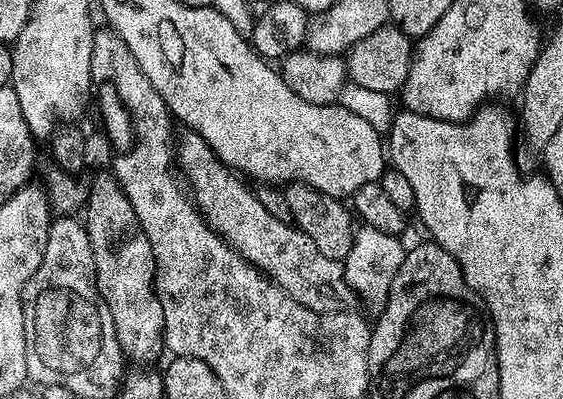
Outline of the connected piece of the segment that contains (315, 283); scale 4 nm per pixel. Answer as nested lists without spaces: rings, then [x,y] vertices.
[[[185,131],[182,137],[180,134],[179,173],[184,184],[191,190],[195,204],[201,210],[201,216],[205,218],[205,222],[247,264],[253,265],[269,280],[275,282],[283,290],[285,296],[295,299],[295,303],[299,303],[316,313],[344,313],[354,308],[355,294],[345,278],[344,264],[340,261],[327,259],[327,255],[323,255],[323,251],[319,251],[319,247],[315,247],[315,243],[311,243],[311,239],[307,239],[305,232],[297,228],[296,225],[275,219],[275,215],[271,215],[271,211],[267,211],[267,207],[263,207],[263,203],[259,203],[256,192],[248,189],[244,185],[246,182],[234,170],[217,160],[212,147],[198,133]]]

